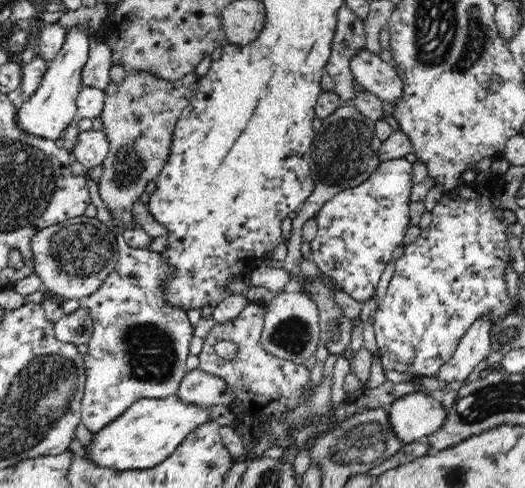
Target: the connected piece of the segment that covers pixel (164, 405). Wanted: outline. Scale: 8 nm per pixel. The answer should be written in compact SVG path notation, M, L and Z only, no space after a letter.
M176 394L162 399L136 400L111 424L93 432L92 445L83 446L79 455L117 471L153 468L171 456L187 434L211 419L208 409L185 403Z

